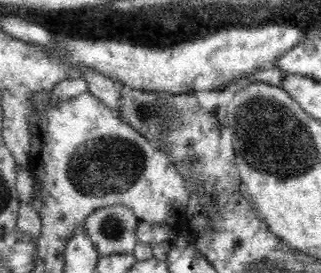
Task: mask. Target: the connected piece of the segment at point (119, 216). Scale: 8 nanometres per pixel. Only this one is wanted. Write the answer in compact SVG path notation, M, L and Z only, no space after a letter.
M124 205L97 208L85 220L87 237L94 243L98 254L110 256L112 254L132 253L136 242L136 230L139 224L139 218L136 217L132 209Z

